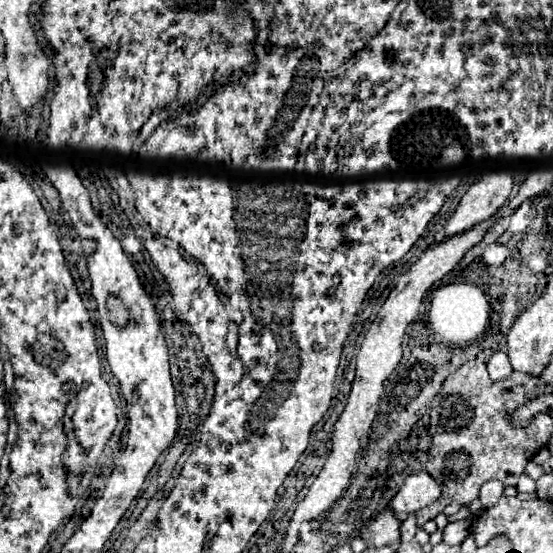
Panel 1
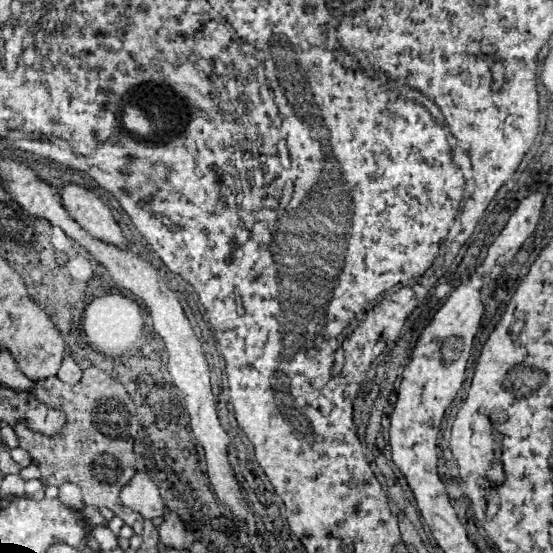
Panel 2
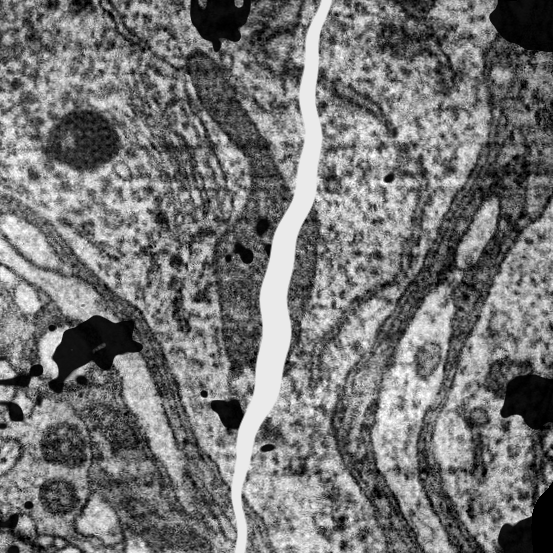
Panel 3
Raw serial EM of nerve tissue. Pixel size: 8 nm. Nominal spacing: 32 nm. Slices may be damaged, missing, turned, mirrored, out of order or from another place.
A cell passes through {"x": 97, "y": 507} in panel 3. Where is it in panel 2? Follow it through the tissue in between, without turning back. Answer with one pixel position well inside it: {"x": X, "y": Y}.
{"x": 142, "y": 495}

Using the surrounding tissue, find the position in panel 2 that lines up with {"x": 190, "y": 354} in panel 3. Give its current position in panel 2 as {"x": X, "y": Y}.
{"x": 242, "y": 335}

